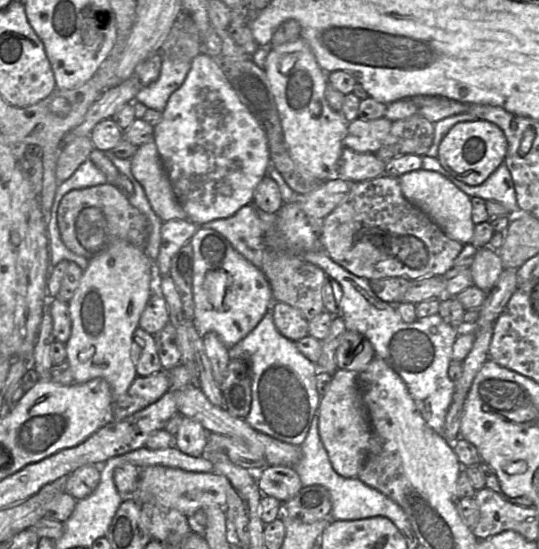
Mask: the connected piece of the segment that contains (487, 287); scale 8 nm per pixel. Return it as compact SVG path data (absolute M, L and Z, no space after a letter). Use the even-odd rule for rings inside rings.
M490 247L478 248L470 265L473 285L485 292L490 291L495 286L503 269L498 250Z

